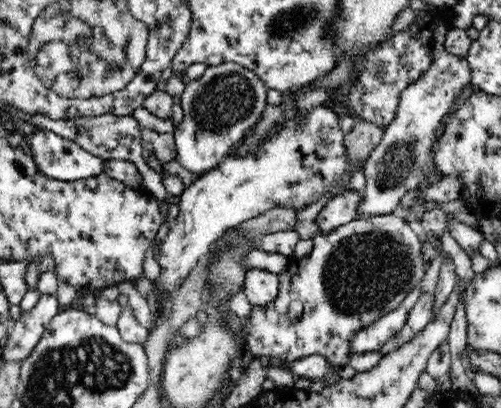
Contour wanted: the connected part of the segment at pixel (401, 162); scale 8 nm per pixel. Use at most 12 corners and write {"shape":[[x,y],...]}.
{"shape":[[433,32],[432,65],[401,91],[363,168],[355,220],[398,211],[434,156],[435,130],[471,85]]}

